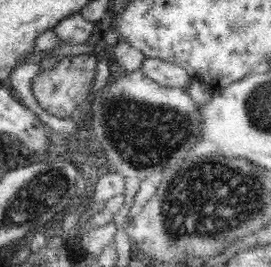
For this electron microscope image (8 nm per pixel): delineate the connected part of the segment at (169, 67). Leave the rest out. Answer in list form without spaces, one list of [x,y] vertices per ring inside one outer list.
[[[147,57],[140,69],[147,78],[164,87],[187,89],[193,80],[182,66],[177,66],[162,58]]]

